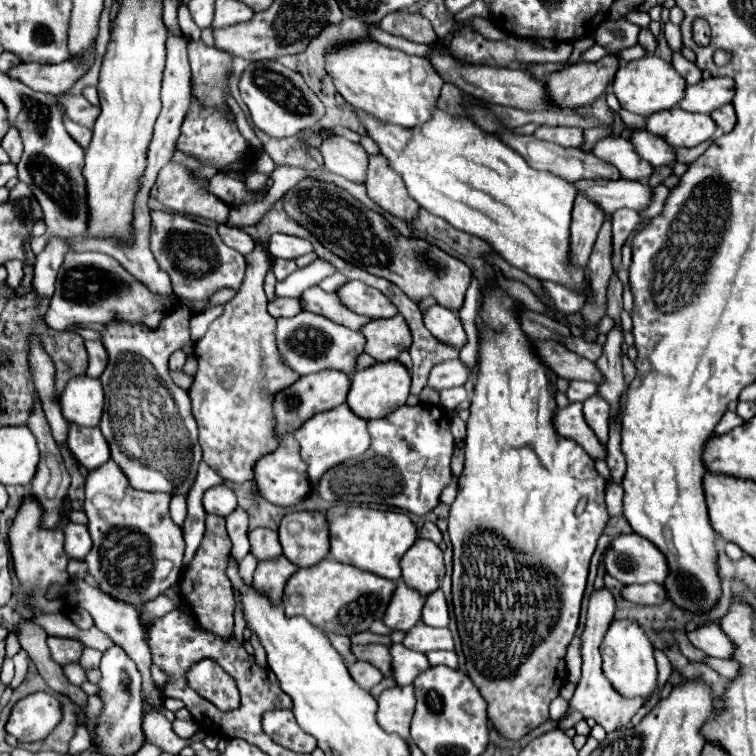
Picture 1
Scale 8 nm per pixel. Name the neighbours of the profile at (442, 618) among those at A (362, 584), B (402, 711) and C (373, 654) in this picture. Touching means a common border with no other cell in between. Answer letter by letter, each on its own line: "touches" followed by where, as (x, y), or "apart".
A: apart
B: apart
C: apart

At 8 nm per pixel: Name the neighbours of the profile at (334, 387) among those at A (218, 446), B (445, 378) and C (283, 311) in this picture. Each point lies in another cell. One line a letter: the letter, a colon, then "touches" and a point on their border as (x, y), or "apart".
A: touches (273, 403)
B: apart
C: apart

